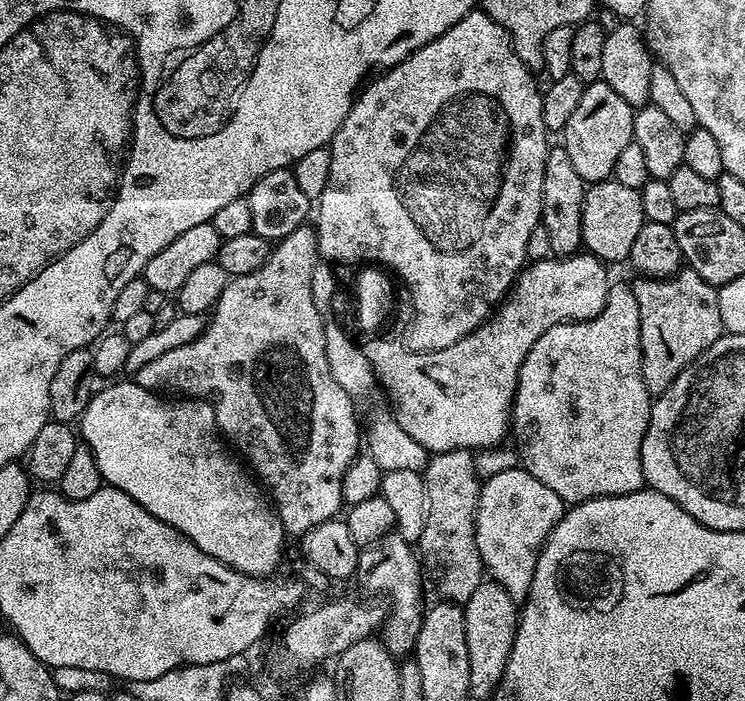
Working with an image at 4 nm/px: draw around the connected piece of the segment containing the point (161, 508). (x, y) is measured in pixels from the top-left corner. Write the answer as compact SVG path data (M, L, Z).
M120 382L109 383L112 384L109 388L96 392L78 419L79 439L83 447L94 454L101 481L130 494L130 498L150 510L154 518L181 532L194 542L194 546L198 546L198 550L218 558L218 562L247 576L271 577L284 556L286 533L280 515L261 485L222 439L220 427L216 425L215 407L206 400L168 399L134 382L116 383Z

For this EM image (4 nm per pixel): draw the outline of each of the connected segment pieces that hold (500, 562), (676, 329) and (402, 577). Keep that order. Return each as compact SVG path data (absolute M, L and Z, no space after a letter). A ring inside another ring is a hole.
M522 466L515 467L504 468L481 483L476 507L476 545L485 573L497 580L512 600L522 602L528 597L530 582L534 582L540 551L552 527L564 517L566 505L534 474Z
M681 267L679 272L663 278L641 275L636 279L640 280L631 281L630 287L634 294L634 302L638 302L642 378L646 382L649 396L655 398L666 391L670 382L674 382L674 378L682 374L686 366L694 363L715 340L725 335L725 330L722 326L722 316L718 314L717 285L698 278L698 274L692 268Z
M395 530L385 532L379 540L361 547L356 576L366 591L384 592L388 599L382 625L382 643L384 649L396 658L407 657L415 649L418 630L424 621L426 603L424 604L424 584L420 581L420 572L422 573L422 564L413 545L407 544Z

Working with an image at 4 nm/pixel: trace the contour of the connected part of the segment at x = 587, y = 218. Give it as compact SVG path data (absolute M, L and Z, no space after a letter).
M611 178L597 180L585 187L582 202L582 244L591 255L605 262L627 261L634 241L638 239L638 230L642 230L644 223L643 198L637 189L622 186L622 182Z

